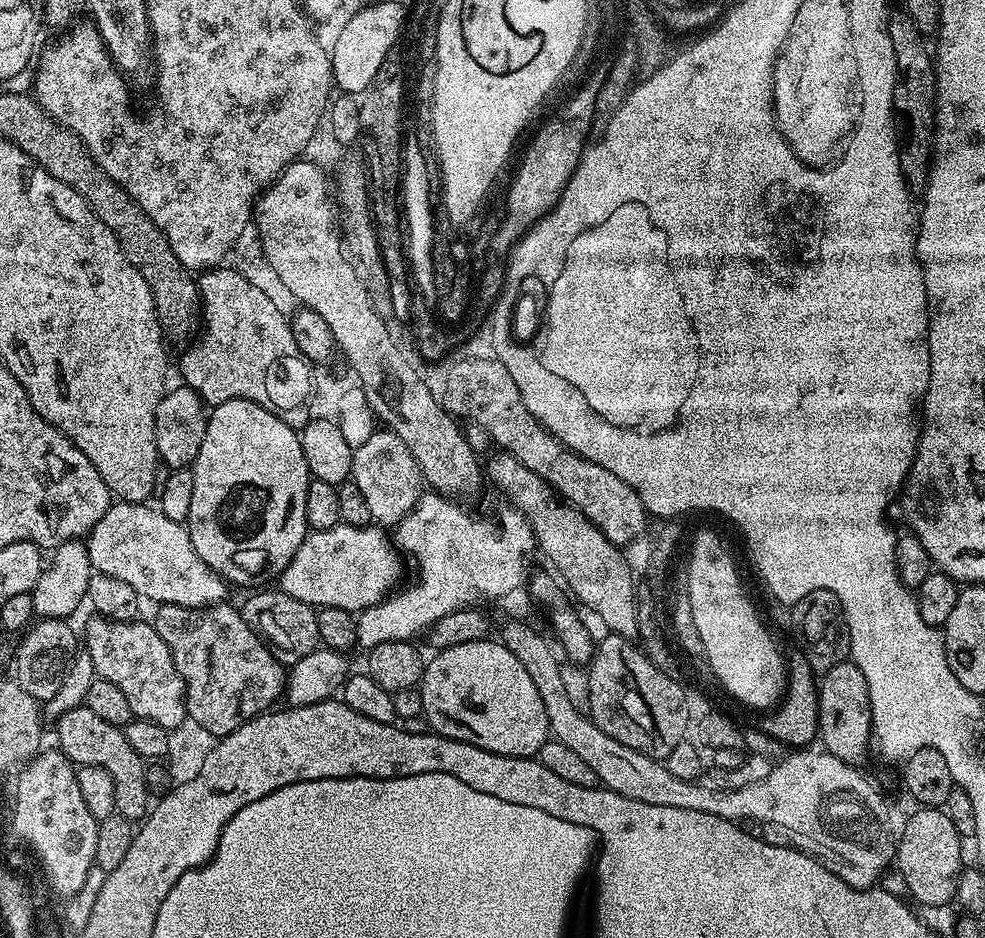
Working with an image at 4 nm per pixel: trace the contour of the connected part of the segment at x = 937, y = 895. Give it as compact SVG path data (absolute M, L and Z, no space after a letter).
M920 806L915 810L917 812L905 822L904 829L901 832L899 829L894 868L900 871L909 894L918 903L924 904L925 909L938 909L956 900L960 874L966 864L960 849L962 838L958 830L954 830L954 822L950 822L941 809Z

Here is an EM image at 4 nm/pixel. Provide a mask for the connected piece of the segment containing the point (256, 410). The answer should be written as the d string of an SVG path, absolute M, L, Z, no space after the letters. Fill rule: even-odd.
M249 400L222 402L208 412L206 438L202 438L202 450L198 450L198 458L191 470L194 474L194 495L190 502L190 514L186 521L186 527L190 534L190 542L194 542L194 550L198 550L198 558L202 558L202 562L206 562L206 566L210 566L210 570L217 572L223 580L227 580L232 586L241 584L242 587L251 589L253 586L267 585L264 584L267 580L275 581L280 573L286 570L290 558L294 558L298 546L302 546L302 542L308 537L310 531L306 522L306 490L310 477L306 458L302 454L299 431L286 426L286 422L282 422L282 418L270 414L270 410Z

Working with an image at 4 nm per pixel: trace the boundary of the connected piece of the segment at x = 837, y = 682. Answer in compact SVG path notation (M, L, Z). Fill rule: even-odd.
M851 662L835 664L829 672L823 673L819 677L818 687L818 714L820 715L820 730L818 733L819 743L832 756L837 756L839 760L844 760L847 764L860 762L867 752L870 752L870 741L872 739L872 703L868 697L868 687L866 678L862 670Z

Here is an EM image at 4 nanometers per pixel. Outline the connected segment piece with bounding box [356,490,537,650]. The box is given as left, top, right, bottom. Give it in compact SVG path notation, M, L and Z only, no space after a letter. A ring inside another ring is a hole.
M425 491L413 509L395 526L394 544L402 553L403 559L412 563L412 581L408 585L405 583L397 587L373 608L365 608L359 613L356 622L356 643L361 649L367 650L382 642L415 641L415 636L423 637L432 624L438 622L438 618L446 618L459 608L479 605L479 600L500 600L503 596L518 591L523 584L525 587L530 576L528 555L534 552L537 545L531 526L523 514L511 506L505 506L500 517L491 520L488 516L467 512L460 504L463 503L438 492Z

